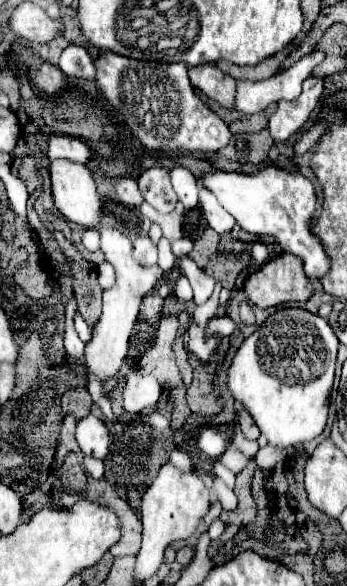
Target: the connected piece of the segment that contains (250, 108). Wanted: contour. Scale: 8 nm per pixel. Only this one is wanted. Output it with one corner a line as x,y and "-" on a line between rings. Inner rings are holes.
313,51
305,57
301,57
295,65
289,69
279,71
273,75
273,79
265,81
245,81
237,83
237,97
235,97
235,107
237,111
245,115
261,113
267,105
279,103
279,101
293,101
301,95
301,85
307,77
311,77
313,69
325,59
323,51

